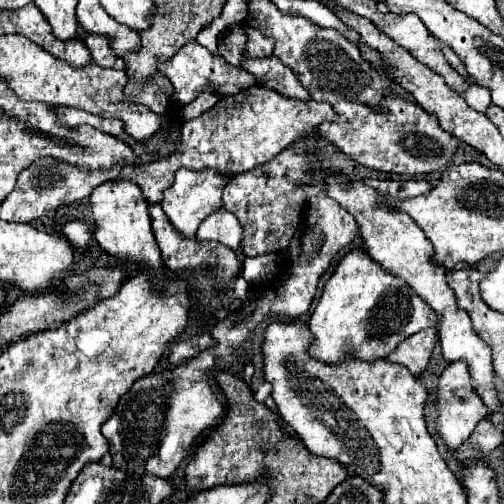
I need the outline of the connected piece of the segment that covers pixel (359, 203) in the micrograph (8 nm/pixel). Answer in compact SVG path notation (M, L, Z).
M328 175L324 179L326 193L336 199L356 221L360 235L366 243L368 255L378 261L384 269L390 273L406 279L406 283L434 309L442 315L442 321L438 325L438 337L442 343L442 355L448 363L452 361L466 361L472 375L472 385L482 397L484 405L488 409L498 409L498 391L494 387L494 369L492 369L492 353L490 347L474 333L472 321L464 309L458 307L454 291L446 283L446 269L438 263L434 263L434 247L422 233L422 229L414 223L412 217L408 217L402 211L396 211L378 197L378 193L368 185L350 185L350 179L344 175Z

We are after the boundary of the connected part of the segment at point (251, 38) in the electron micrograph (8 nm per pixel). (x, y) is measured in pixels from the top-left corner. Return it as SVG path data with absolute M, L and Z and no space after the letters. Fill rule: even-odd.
M246 27L246 33L248 33L248 45L244 51L246 57L270 57L272 55L274 39L264 37L258 29L252 29L252 27Z

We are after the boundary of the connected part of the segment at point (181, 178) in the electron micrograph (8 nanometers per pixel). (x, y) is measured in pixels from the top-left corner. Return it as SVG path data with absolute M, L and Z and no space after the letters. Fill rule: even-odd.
M178 169L176 181L170 189L164 191L162 209L172 221L172 225L184 235L194 237L198 231L198 225L206 219L206 213L214 213L214 209L222 209L222 185L226 185L230 177L218 177L218 171L214 169L202 169L202 171L188 171Z

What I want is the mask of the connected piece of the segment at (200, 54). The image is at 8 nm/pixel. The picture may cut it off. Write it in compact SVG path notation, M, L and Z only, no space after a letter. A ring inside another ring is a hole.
M196 41L186 43L172 59L160 63L158 71L164 73L172 81L172 85L176 89L176 97L184 105L192 103L200 93L216 93L216 95L228 97L228 95L240 93L246 87L256 85L256 77L252 77L252 73L248 73L242 67L234 67L234 65L226 63L222 57L210 53L206 47L198 45Z

